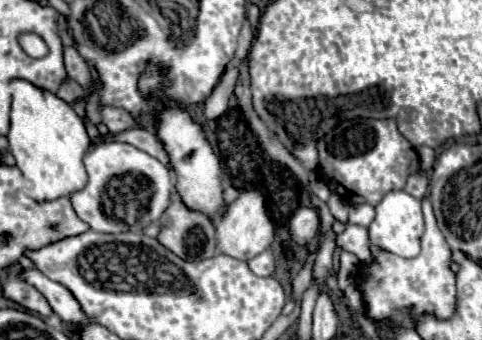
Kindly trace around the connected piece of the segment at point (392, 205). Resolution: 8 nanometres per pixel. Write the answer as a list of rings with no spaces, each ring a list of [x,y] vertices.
[[[389,191],[381,203],[375,207],[375,219],[369,225],[369,239],[373,245],[391,251],[399,257],[417,257],[419,255],[419,239],[423,235],[423,213],[421,201],[409,195],[407,191]]]

